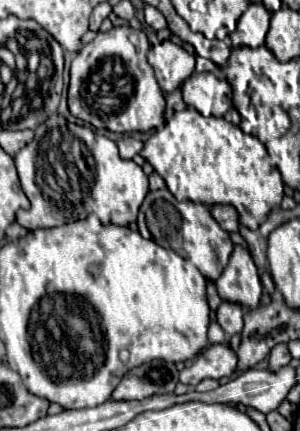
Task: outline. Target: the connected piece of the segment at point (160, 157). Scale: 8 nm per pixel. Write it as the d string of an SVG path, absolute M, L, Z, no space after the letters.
M186 108L182 112L176 112L164 128L156 130L144 144L140 156L152 164L152 168L164 178L168 190L178 198L178 200L190 200L190 202L200 202L206 206L212 204L230 204L238 210L240 222L248 226L250 230L258 230L258 226L266 220L268 212L282 202L282 190L284 182L276 166L270 162L270 156L264 148L264 144L254 138L244 134L238 126L224 118L216 116L202 116L194 108Z

